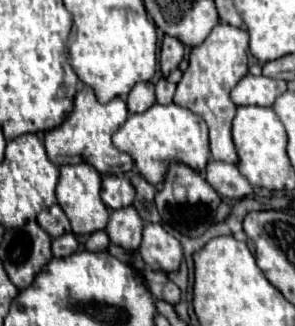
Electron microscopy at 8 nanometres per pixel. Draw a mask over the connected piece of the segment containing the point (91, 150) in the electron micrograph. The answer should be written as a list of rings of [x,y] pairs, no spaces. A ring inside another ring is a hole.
[[[83,86],[73,98],[73,110],[65,118],[65,122],[61,122],[61,126],[55,126],[53,130],[45,132],[43,144],[45,144],[49,160],[55,166],[85,162],[85,164],[93,166],[99,174],[123,174],[123,172],[129,172],[133,168],[131,156],[117,150],[113,146],[113,142],[111,142],[111,136],[123,126],[127,116],[129,116],[127,104],[121,98],[113,98],[111,102],[101,104],[101,102],[97,102],[93,90],[89,86]]]

